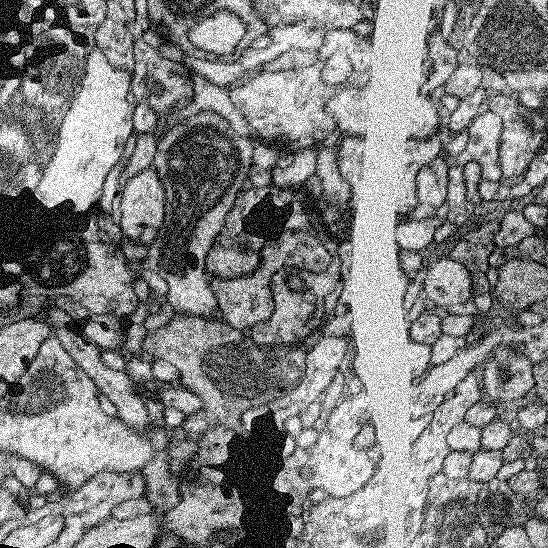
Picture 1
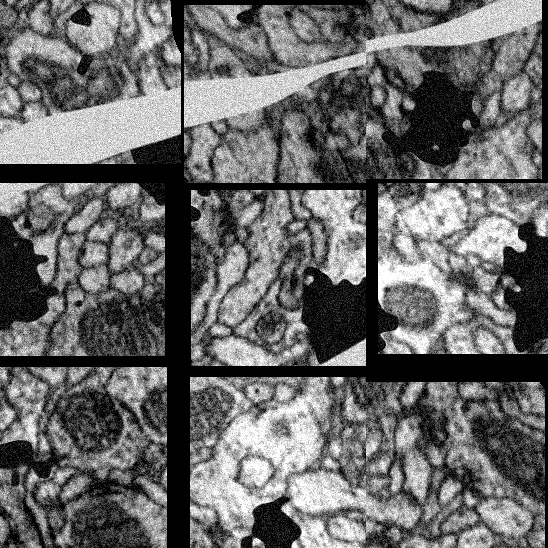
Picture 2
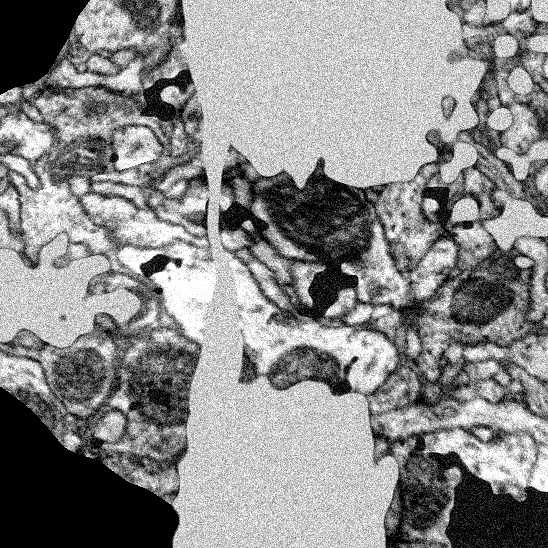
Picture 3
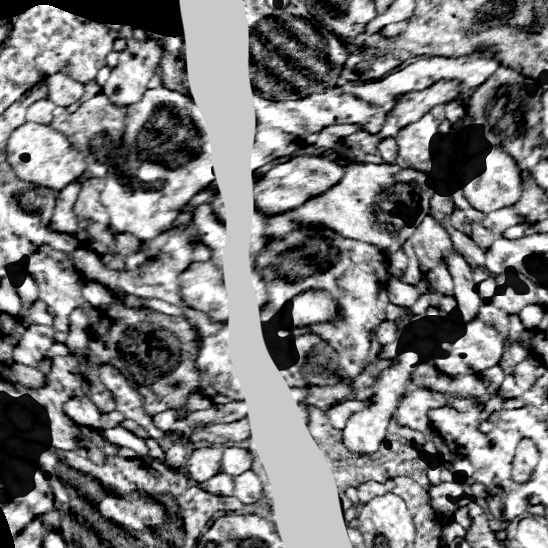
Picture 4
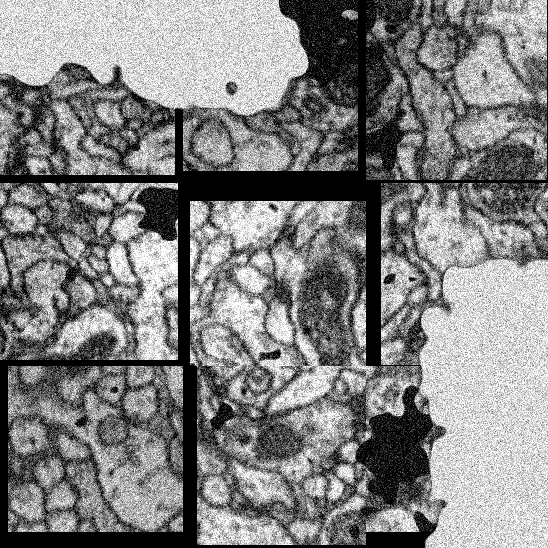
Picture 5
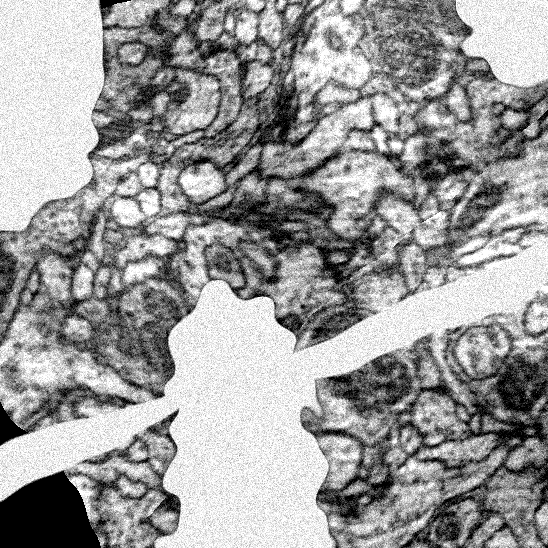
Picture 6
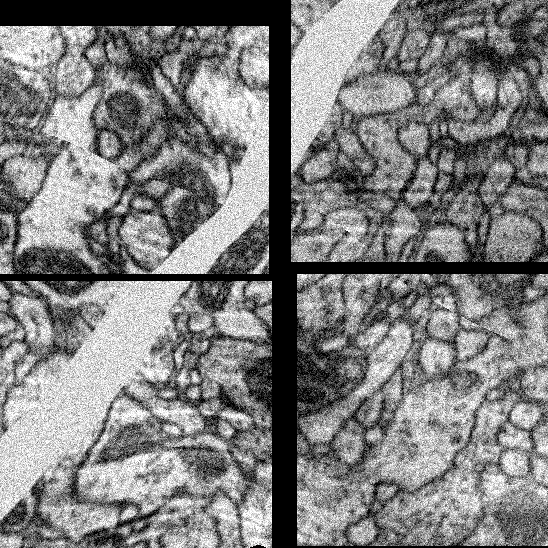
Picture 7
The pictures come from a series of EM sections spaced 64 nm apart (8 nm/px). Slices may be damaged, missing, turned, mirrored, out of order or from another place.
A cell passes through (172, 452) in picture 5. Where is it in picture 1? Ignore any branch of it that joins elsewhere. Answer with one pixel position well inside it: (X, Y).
(329, 399)

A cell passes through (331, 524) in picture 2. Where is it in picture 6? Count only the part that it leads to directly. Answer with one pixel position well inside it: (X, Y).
(288, 161)

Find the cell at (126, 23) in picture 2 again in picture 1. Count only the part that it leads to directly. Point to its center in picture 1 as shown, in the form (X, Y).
(537, 250)

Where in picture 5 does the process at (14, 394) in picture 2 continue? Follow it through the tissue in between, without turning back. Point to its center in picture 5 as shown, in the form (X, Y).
(433, 106)

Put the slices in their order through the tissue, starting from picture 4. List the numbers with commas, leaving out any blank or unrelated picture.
4, 6, 3, 1, 7, 5, 2

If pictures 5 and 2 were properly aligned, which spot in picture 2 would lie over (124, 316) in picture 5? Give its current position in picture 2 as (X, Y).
(2, 39)

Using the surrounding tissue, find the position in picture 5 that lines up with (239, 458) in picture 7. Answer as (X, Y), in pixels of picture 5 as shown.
(318, 528)

